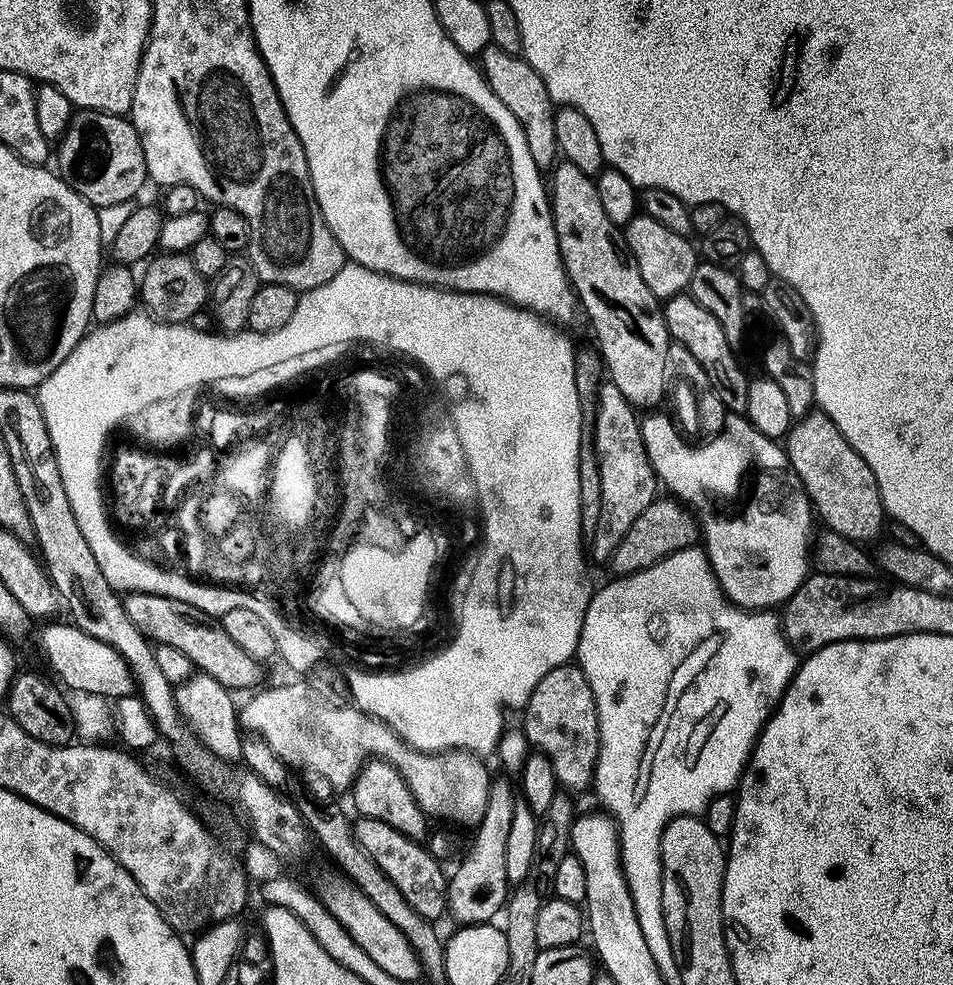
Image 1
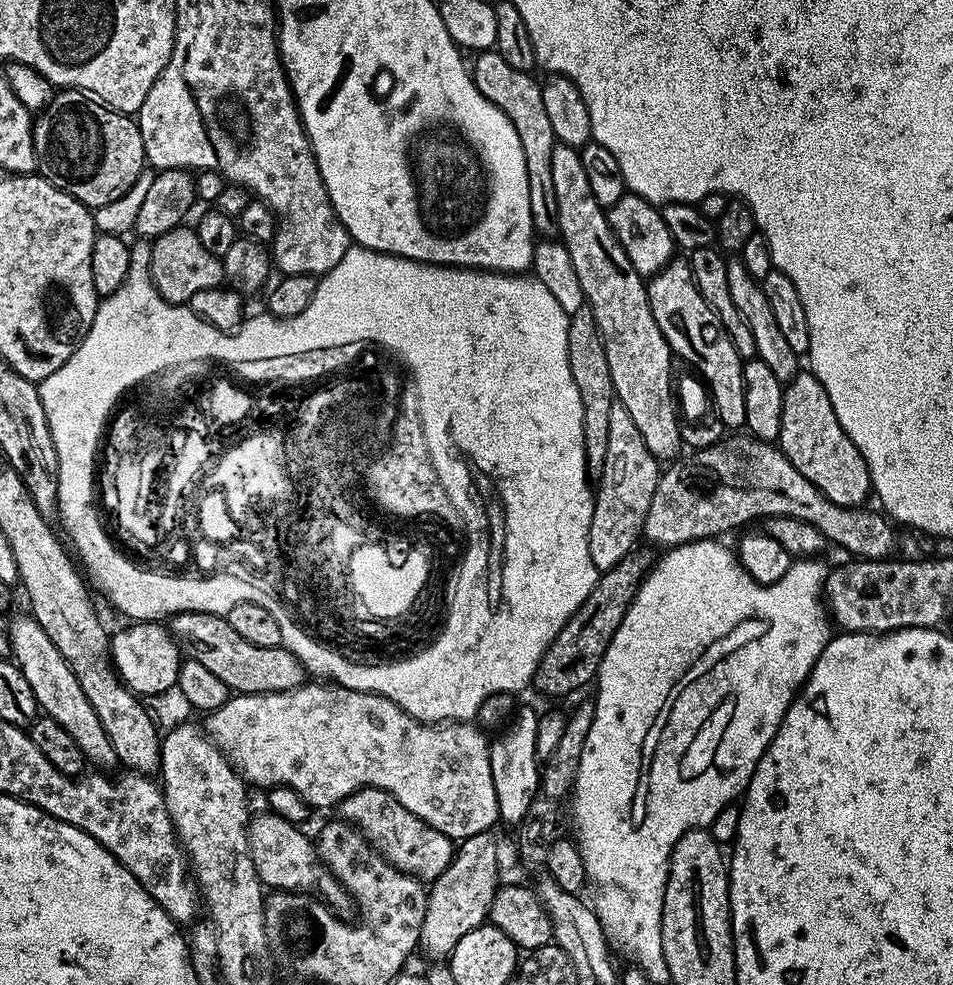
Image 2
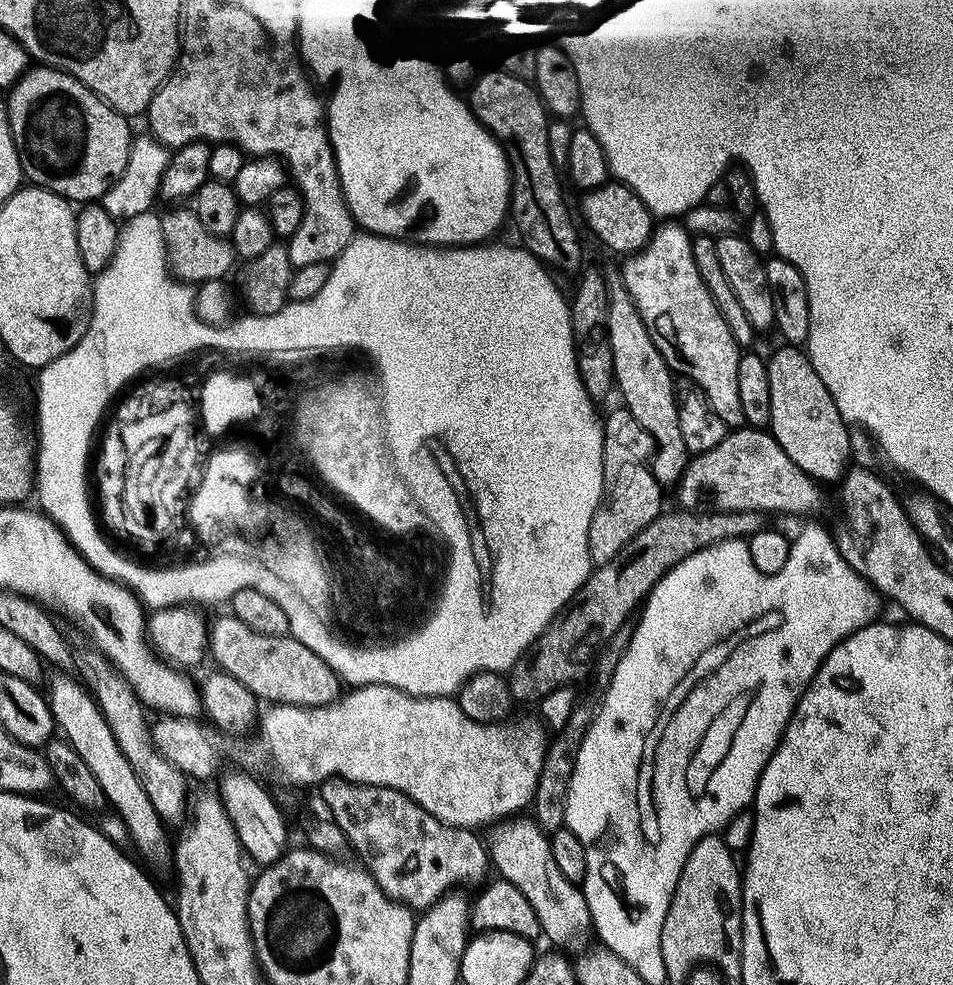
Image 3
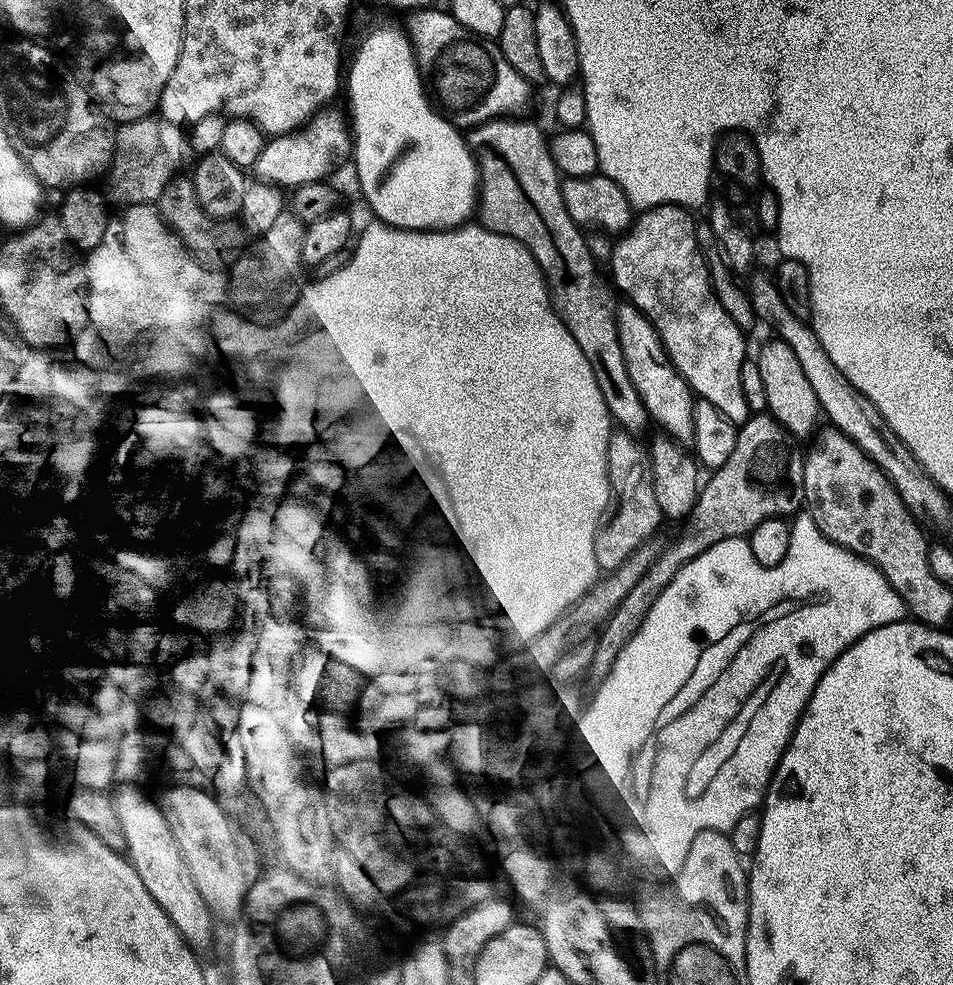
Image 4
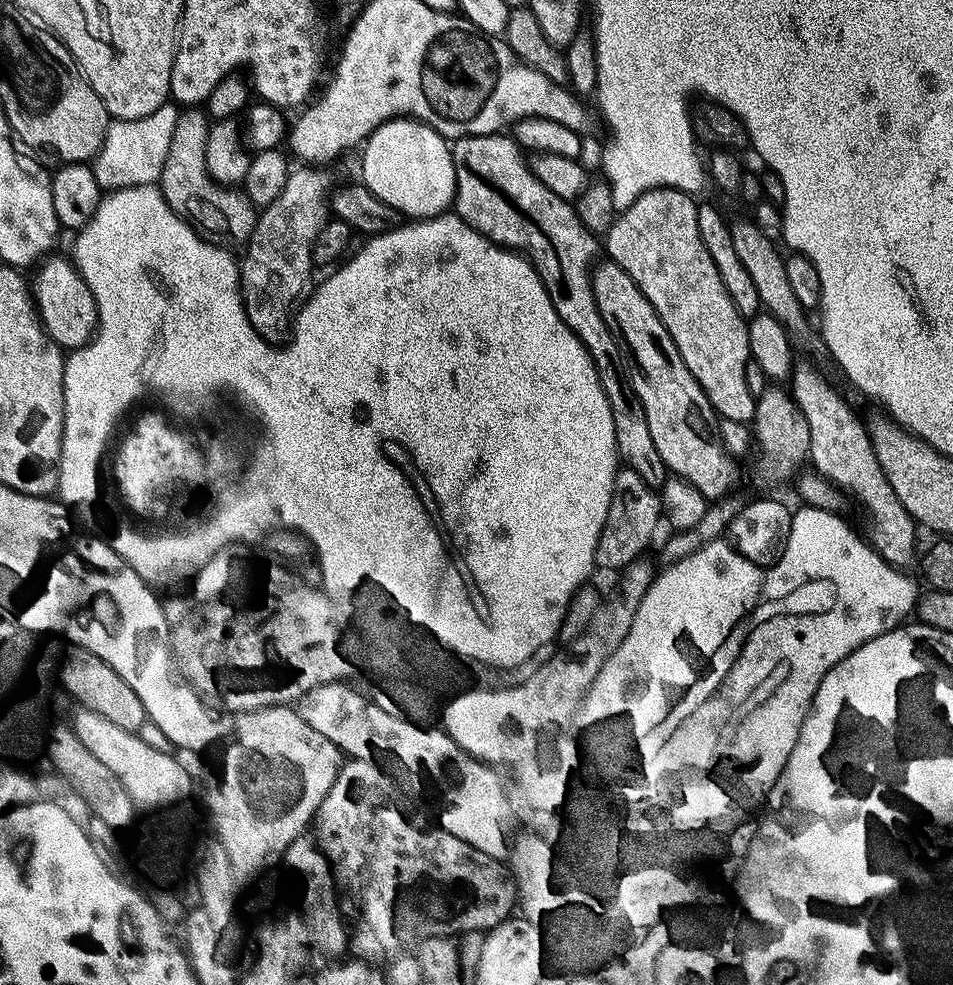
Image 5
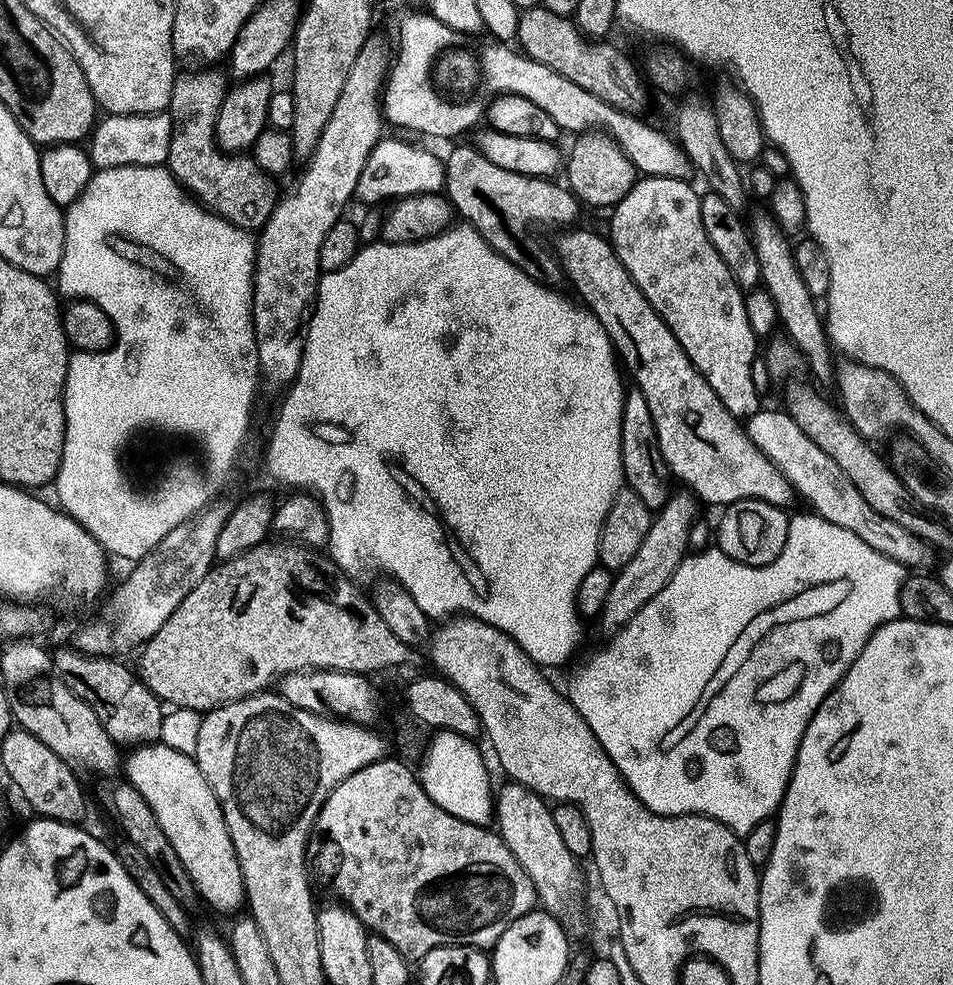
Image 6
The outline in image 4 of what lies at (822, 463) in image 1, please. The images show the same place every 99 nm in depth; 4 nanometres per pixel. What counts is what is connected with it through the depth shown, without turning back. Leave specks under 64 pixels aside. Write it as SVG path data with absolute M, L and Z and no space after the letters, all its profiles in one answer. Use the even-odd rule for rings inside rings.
M771 339L766 341L761 346L760 353L755 353L754 356L766 392L767 411L775 417L789 437L808 435L811 437L821 423L819 420L822 420L818 394L814 394L801 363L794 355L794 350L790 350L790 346L786 346L786 342L782 339Z

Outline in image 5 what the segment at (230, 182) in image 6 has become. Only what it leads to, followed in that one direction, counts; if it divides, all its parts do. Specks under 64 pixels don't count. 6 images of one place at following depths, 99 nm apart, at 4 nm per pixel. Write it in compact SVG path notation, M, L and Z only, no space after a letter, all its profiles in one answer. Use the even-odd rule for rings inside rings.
M188 106L179 113L158 187L170 210L174 210L181 220L209 237L219 238L221 241L229 240L224 242L240 246L250 238L254 230L258 209L239 187L225 186L210 178L204 157L209 123L209 117L199 107Z

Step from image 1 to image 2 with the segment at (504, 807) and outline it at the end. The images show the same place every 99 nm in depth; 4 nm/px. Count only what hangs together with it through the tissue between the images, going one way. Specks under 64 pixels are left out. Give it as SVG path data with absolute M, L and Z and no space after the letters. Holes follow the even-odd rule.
M491 833L474 835L461 841L451 866L431 883L427 900L426 917L420 931L419 951L429 956L429 961L444 962L449 959L466 934L487 921L489 906L501 885L498 846Z

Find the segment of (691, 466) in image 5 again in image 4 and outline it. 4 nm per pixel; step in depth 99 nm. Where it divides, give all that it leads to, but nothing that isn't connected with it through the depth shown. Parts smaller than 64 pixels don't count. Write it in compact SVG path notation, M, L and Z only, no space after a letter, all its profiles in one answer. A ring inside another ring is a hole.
M624 302L616 308L618 342L622 342L622 358L626 358L626 370L630 370L630 382L638 390L649 417L661 424L663 431L677 442L688 442L694 436L694 393L682 374L672 364L660 341L660 335L644 314L644 309Z

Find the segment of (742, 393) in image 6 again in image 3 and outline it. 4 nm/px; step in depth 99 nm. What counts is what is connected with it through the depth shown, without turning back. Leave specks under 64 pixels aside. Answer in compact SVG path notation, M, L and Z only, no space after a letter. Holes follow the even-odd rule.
M664 222L655 229L652 237L646 242L641 252L634 252L623 261L624 289L630 294L642 322L646 322L654 346L662 354L673 373L689 376L695 387L708 395L707 407L715 412L718 418L728 426L740 426L745 423L741 399L738 396L738 364L742 355L741 345L730 334L730 326L726 326L726 318L718 310L706 282L702 282L702 274L698 274L698 262L694 262L692 249L693 237L680 222Z

